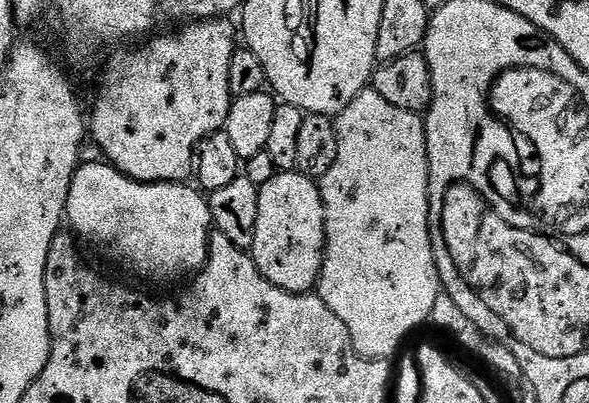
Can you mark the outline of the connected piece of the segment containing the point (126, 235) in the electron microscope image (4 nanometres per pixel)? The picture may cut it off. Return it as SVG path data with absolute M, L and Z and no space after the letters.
M83 162L75 171L72 177L72 185L68 189L68 201L66 202L66 219L74 228L72 228L75 236L87 239L90 243L95 243L98 247L110 251L110 255L114 259L119 259L124 266L130 271L135 271L138 275L143 275L146 279L182 279L193 276L201 271L206 263L206 258L210 252L210 232L212 230L212 220L210 218L210 205L207 196L201 190L195 189L186 183L141 183L135 179L130 179L124 173L120 173L116 168L111 167L109 162L102 163L86 163Z

